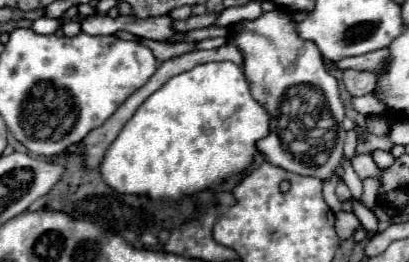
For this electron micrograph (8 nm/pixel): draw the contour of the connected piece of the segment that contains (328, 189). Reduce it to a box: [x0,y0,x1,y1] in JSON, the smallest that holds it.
[323,175,339,211]

